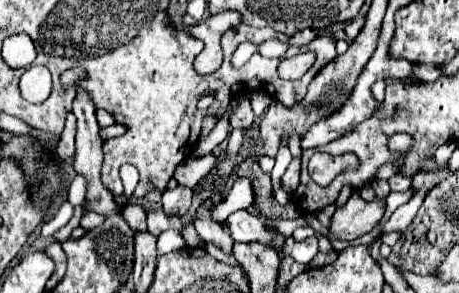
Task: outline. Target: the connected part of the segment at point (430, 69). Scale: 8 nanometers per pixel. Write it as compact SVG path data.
M415 64L412 67L412 73L422 82L433 82L442 74L440 67L433 64Z

